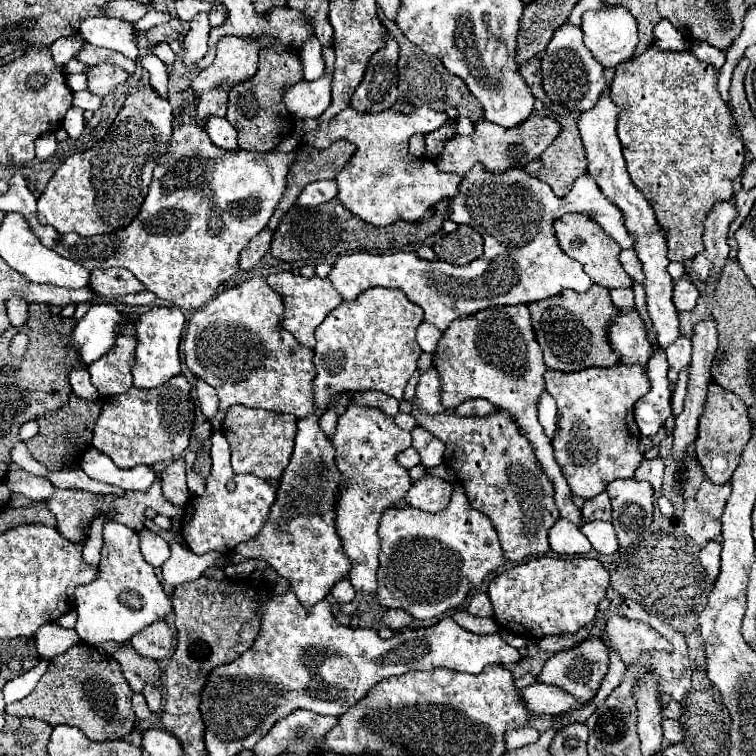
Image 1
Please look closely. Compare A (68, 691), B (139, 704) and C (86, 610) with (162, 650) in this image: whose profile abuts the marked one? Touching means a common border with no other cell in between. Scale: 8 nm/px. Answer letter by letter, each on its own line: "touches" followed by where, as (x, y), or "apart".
A: apart
B: apart
C: touches (144, 627)

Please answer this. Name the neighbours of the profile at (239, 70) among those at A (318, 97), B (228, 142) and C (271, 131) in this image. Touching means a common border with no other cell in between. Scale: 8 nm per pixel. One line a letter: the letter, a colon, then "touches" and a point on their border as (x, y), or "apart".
A: apart
B: touches (211, 116)
C: touches (242, 81)

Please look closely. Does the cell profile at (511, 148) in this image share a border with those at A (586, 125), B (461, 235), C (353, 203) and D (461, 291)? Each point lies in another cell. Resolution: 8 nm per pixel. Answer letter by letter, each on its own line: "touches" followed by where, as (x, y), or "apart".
A: apart
B: apart
C: touches (443, 170)
D: touches (491, 172)

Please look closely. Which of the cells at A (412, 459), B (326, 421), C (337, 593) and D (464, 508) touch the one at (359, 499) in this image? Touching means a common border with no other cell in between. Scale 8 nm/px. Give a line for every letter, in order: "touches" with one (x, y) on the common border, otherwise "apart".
A: touches (397, 460)
B: touches (335, 426)
C: touches (351, 585)
D: touches (380, 546)

